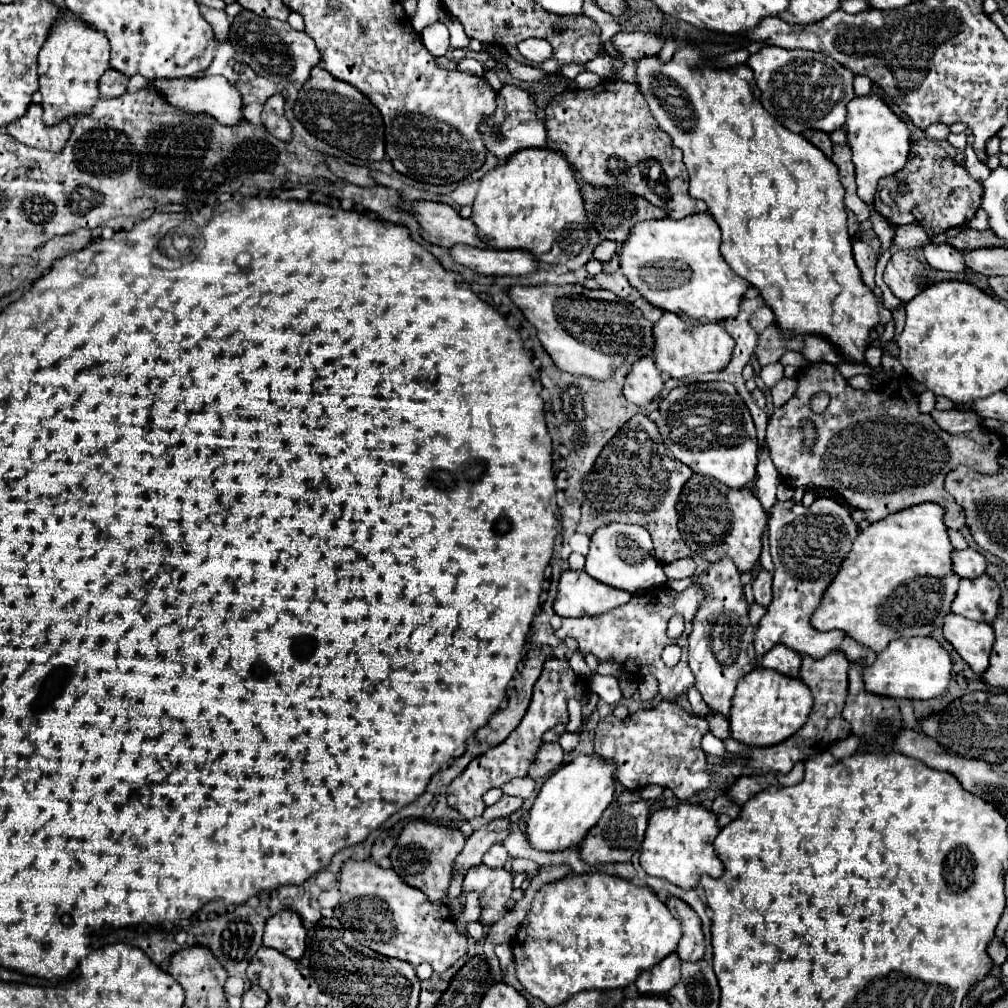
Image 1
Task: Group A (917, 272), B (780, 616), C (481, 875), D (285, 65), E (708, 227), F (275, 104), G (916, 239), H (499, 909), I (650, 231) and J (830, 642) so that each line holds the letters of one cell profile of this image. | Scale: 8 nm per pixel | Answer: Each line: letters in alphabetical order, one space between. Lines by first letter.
A
B J
C H
D
E I
F
G

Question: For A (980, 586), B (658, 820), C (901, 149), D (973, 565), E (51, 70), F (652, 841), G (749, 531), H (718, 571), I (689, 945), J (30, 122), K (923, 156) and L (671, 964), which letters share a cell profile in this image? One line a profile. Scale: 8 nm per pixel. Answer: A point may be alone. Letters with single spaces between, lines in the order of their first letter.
A
B F
C
D
E
G
H
I
J
K
L

